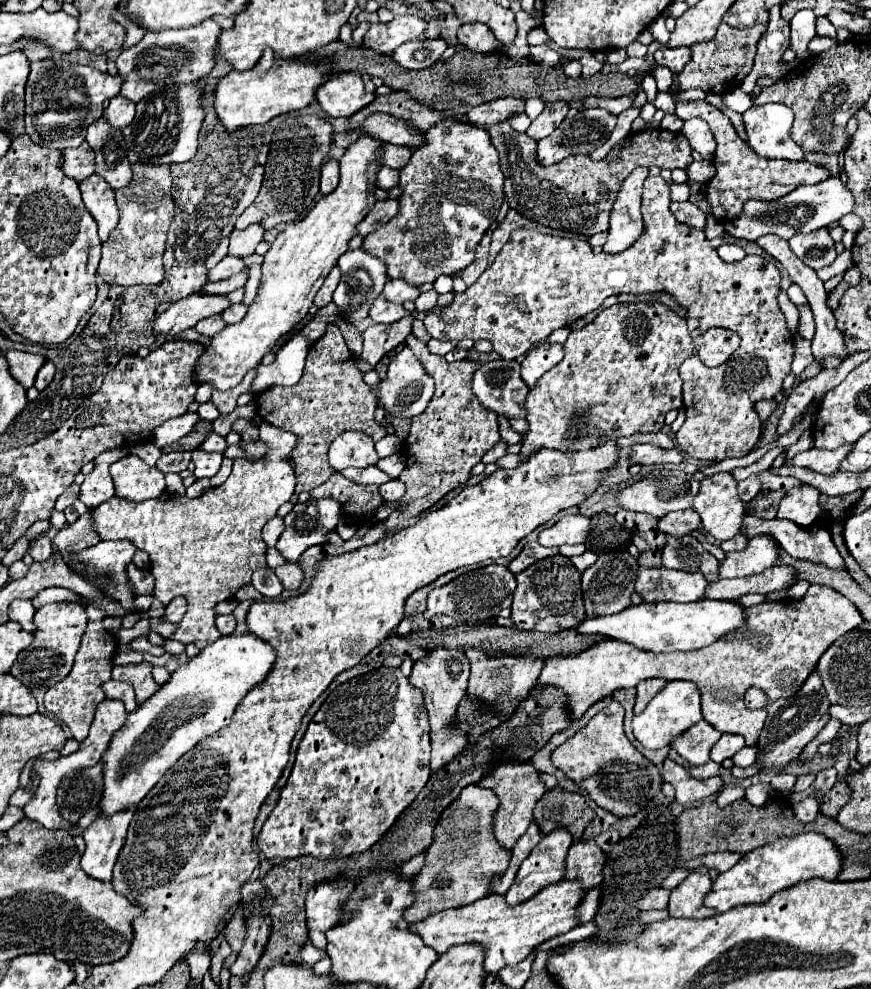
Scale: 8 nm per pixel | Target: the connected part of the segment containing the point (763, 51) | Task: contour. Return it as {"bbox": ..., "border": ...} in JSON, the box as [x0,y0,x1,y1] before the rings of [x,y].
{"bbox":[740,5,790,93],"border":[[[777,5],[770,9],[768,31],[764,33],[764,37],[758,43],[754,69],[748,75],[748,79],[744,79],[744,83],[740,85],[740,89],[746,93],[752,93],[756,79],[760,79],[760,77],[768,75],[774,81],[778,81],[789,73],[787,66],[781,65],[781,59],[782,53],[790,45],[790,23],[782,19],[780,9],[781,7]]]}

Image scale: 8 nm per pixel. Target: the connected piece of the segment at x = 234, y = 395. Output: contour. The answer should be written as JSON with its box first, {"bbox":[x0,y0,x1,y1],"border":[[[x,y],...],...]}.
{"bbox":[210,369,256,415],"border":[[[250,369],[250,371],[246,373],[246,377],[242,379],[240,385],[236,385],[236,387],[232,387],[232,389],[228,389],[228,391],[214,391],[214,393],[212,393],[212,399],[210,399],[210,401],[216,405],[216,409],[218,409],[222,415],[230,413],[230,411],[236,407],[238,395],[250,391],[250,383],[252,383],[254,375],[256,375],[256,369]]]}

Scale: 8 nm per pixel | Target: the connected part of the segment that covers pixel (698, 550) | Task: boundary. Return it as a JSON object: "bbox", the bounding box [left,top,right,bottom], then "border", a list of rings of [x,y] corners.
{"bbox":[662,535,720,581],"border":[[[668,535],[668,543],[662,551],[662,567],[692,573],[700,571],[708,581],[716,581],[720,575],[718,559],[708,553],[692,535],[686,535],[682,539]]]}

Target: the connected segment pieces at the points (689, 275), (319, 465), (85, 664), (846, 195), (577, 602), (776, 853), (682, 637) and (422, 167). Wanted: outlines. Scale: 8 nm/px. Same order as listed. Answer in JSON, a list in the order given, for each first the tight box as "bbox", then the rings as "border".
[{"bbox":[424,177,794,461],"border":[[[648,177],[644,181],[644,193],[642,193],[642,215],[644,215],[644,235],[636,241],[636,245],[628,247],[628,251],[622,251],[620,255],[608,255],[608,253],[594,253],[592,247],[588,245],[588,241],[584,239],[564,239],[564,237],[550,237],[550,235],[542,235],[538,231],[530,231],[530,229],[516,229],[512,233],[512,239],[502,247],[500,255],[496,257],[496,261],[478,277],[478,281],[466,289],[466,293],[456,293],[456,299],[442,307],[442,309],[436,309],[436,311],[430,311],[426,317],[424,317],[424,325],[428,329],[428,333],[434,337],[434,339],[442,339],[442,341],[450,341],[450,339],[488,339],[494,347],[494,351],[498,355],[502,355],[502,359],[516,359],[524,353],[528,353],[536,343],[540,341],[546,341],[546,337],[558,329],[558,327],[566,327],[570,323],[574,323],[576,319],[584,317],[586,313],[598,309],[602,305],[602,301],[610,295],[620,295],[620,293],[630,293],[630,295],[642,295],[642,293],[660,293],[660,291],[666,291],[670,293],[676,303],[686,311],[686,321],[688,321],[688,329],[690,329],[690,335],[702,335],[706,333],[710,327],[724,327],[724,329],[730,329],[734,331],[738,337],[740,337],[740,347],[734,351],[734,355],[718,365],[718,369],[708,369],[704,363],[697,357],[691,356],[686,359],[680,366],[680,376],[684,379],[684,409],[686,409],[686,423],[680,427],[680,431],[676,433],[676,441],[678,445],[682,447],[682,451],[690,457],[696,457],[696,459],[702,459],[702,461],[722,461],[722,459],[728,459],[728,457],[742,457],[746,453],[750,453],[754,449],[754,445],[758,443],[760,439],[760,427],[762,427],[762,421],[754,409],[754,405],[758,401],[764,401],[764,399],[772,399],[780,387],[782,387],[782,381],[784,377],[790,373],[790,365],[792,365],[792,355],[794,355],[794,345],[792,345],[792,335],[786,327],[786,319],[778,307],[778,293],[780,293],[780,271],[778,267],[772,263],[772,261],[766,261],[764,257],[758,257],[758,255],[746,255],[742,261],[738,263],[726,263],[718,257],[716,249],[710,245],[710,241],[706,239],[704,231],[702,229],[696,229],[696,227],[688,227],[688,225],[682,225],[682,223],[676,223],[676,217],[672,215],[670,211],[670,187],[666,185],[666,181],[662,177]]]},{"bbox":[256,325,386,495],"border":[[[330,325],[326,335],[310,345],[304,375],[298,385],[274,385],[262,391],[256,399],[256,413],[262,421],[292,431],[298,437],[296,449],[292,451],[296,463],[296,495],[316,489],[335,472],[328,465],[328,447],[342,431],[364,431],[374,441],[386,437],[386,429],[374,421],[374,411],[376,399],[372,389],[364,383],[364,373],[358,369],[356,359],[352,359],[340,329]]]},{"bbox":[44,621,118,741],"border":[[[90,621],[70,675],[66,679],[62,679],[60,683],[56,683],[54,687],[50,687],[44,695],[46,709],[68,725],[68,729],[72,731],[76,741],[84,741],[88,737],[88,729],[92,725],[96,705],[106,699],[104,691],[102,691],[102,683],[106,683],[110,679],[112,655],[116,653],[116,649],[118,649],[118,639],[104,629],[102,621]]]},{"bbox":[726,179,854,241],"border":[[[826,179],[818,185],[810,187],[796,187],[788,195],[774,199],[774,201],[760,201],[760,199],[750,199],[744,203],[742,213],[728,221],[726,233],[736,237],[736,239],[746,239],[746,241],[756,241],[762,235],[778,235],[782,239],[790,239],[796,233],[812,233],[822,227],[832,225],[834,221],[840,221],[846,213],[852,211],[854,197],[846,189],[846,185],[840,179]]]},{"bbox":[512,557,586,633],"border":[[[546,557],[518,573],[516,581],[518,587],[512,601],[512,621],[518,629],[558,633],[564,629],[574,629],[586,617],[580,589],[580,571],[572,565],[568,557]]]},{"bbox":[704,833,840,913],"border":[[[800,833],[796,837],[780,837],[772,843],[766,843],[764,847],[758,847],[756,851],[746,853],[732,869],[720,873],[712,883],[712,889],[708,891],[704,905],[716,909],[718,913],[724,913],[736,905],[766,903],[768,897],[778,893],[780,889],[792,887],[800,881],[808,881],[814,877],[832,881],[838,873],[840,851],[836,851],[836,847],[832,847],[832,843],[824,839],[824,835]]]},{"bbox":[576,601,744,653],"border":[[[692,601],[692,603],[640,603],[630,605],[622,613],[610,617],[590,617],[584,619],[576,631],[580,635],[598,635],[616,641],[630,643],[642,651],[652,653],[672,653],[672,651],[694,651],[702,649],[728,631],[734,631],[744,623],[744,609],[732,601]]]},{"bbox":[362,119,504,285],"border":[[[444,119],[444,123],[438,123],[432,131],[426,131],[426,135],[428,145],[416,149],[408,167],[400,171],[400,189],[404,195],[400,197],[396,219],[370,233],[362,245],[370,255],[384,259],[392,279],[404,279],[414,285],[434,283],[440,275],[454,275],[466,269],[476,257],[482,235],[496,221],[504,203],[504,175],[500,171],[498,153],[484,129],[458,119]]]}]

